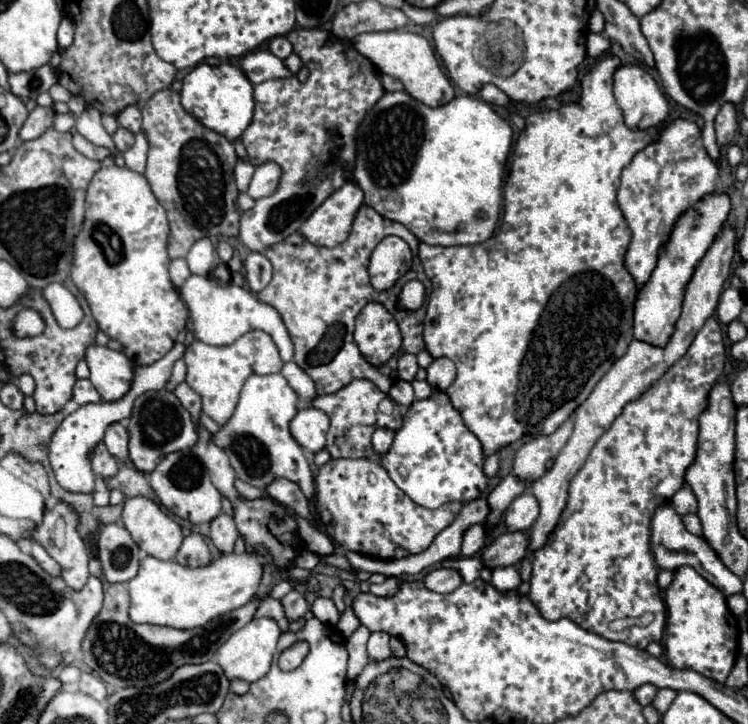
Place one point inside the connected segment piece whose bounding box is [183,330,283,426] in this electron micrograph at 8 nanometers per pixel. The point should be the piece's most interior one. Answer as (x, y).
(218, 373)

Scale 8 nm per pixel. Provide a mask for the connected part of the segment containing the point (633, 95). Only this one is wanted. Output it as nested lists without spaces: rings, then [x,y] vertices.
[[[637,64],[619,66],[613,74],[613,92],[615,92],[615,100],[619,108],[623,110],[625,124],[629,128],[649,128],[649,126],[659,126],[661,122],[665,122],[667,112],[669,112],[667,98],[663,90],[659,88],[659,84],[653,80],[653,76],[645,68]]]

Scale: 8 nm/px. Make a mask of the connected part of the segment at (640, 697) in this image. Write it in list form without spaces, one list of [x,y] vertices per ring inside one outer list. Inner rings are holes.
[[[643,684],[643,686],[639,686],[639,688],[635,690],[635,698],[637,698],[637,702],[639,702],[641,706],[651,704],[653,698],[655,698],[655,694],[657,694],[657,688],[655,688],[653,684]]]

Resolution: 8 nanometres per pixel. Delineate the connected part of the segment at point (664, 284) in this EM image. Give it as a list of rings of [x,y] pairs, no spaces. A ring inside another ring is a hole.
[[[711,194],[711,196],[705,196],[703,200],[699,200],[693,210],[685,212],[677,220],[669,242],[665,244],[663,252],[659,254],[659,262],[657,262],[649,282],[639,290],[639,296],[635,302],[635,320],[633,320],[635,338],[651,342],[655,346],[667,344],[667,340],[675,328],[675,320],[679,318],[679,312],[681,312],[685,284],[689,282],[695,264],[701,260],[701,256],[705,254],[709,244],[715,240],[715,236],[723,228],[727,214],[729,214],[729,198],[725,194]]]

